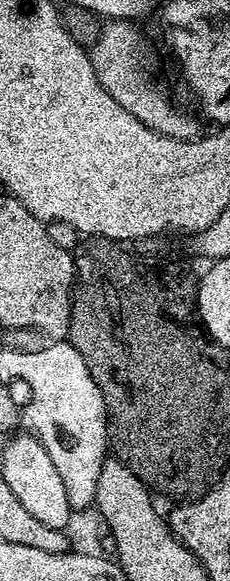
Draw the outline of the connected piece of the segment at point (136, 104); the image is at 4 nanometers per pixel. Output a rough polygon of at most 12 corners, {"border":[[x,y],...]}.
{"border":[[107,20],[89,53],[105,92],[141,124],[198,139],[155,83],[131,20]]}

